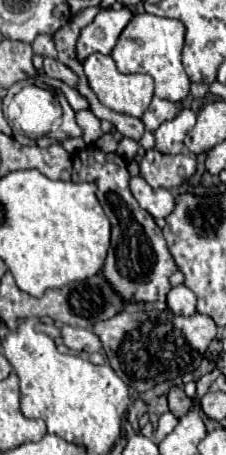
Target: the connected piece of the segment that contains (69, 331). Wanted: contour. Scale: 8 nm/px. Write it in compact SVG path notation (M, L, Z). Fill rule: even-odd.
M63 326L63 342L75 352L99 352L101 350L101 340L95 336L93 330L85 328L73 328L73 326Z

